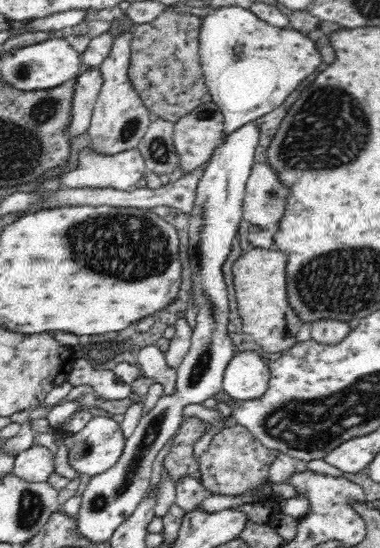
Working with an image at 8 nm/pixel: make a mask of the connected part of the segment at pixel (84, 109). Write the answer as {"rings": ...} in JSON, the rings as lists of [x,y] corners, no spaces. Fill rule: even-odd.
{"rings":[[[99,66],[93,67],[77,77],[73,98],[72,137],[88,131],[92,110],[103,88],[105,75]]]}

